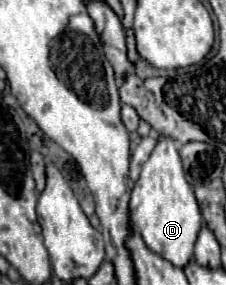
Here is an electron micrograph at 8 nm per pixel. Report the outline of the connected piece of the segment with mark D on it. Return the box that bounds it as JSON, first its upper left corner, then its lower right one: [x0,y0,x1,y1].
[130,137,202,267]

